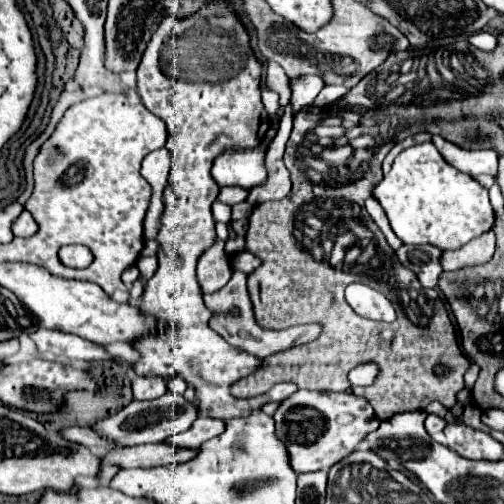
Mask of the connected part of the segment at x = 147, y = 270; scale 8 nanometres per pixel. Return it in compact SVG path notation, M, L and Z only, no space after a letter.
M140 257L136 267L140 269L140 279L146 283L154 275L154 271L158 267L158 259L156 257Z

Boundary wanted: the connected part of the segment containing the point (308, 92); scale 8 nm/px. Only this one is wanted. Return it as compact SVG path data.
M306 75L306 77L296 77L296 79L288 79L288 85L290 85L290 105L292 105L292 115L306 107L306 105L312 105L316 95L320 93L320 89L324 87L322 79L318 75Z

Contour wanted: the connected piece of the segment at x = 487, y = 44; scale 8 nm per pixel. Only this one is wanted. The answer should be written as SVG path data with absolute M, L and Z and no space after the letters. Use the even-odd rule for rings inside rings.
M486 31L472 33L466 39L470 45L474 45L476 49L482 49L482 51L492 51L496 47L496 37L492 33L486 33Z

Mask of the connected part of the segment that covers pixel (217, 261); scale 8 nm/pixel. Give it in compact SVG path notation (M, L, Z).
M216 239L214 245L210 245L202 257L198 257L196 277L202 293L214 293L228 283L232 277L232 267L230 257L224 253L224 241Z

